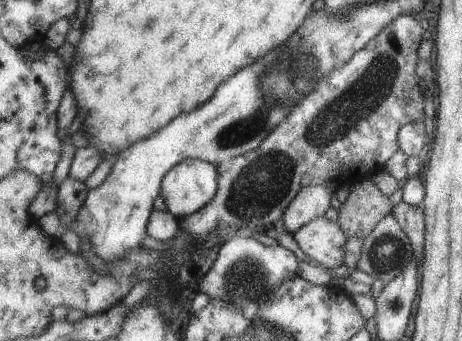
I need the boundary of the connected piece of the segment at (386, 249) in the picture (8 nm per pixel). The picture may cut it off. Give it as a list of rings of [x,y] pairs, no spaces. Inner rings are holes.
[[[392,212],[364,240],[362,250],[357,269],[385,284],[401,274],[414,255],[409,235]]]

